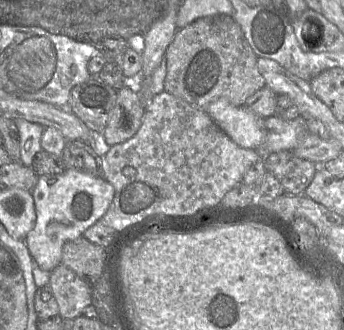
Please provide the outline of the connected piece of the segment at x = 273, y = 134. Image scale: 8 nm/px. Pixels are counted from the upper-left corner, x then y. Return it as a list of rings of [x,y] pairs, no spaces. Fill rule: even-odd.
[[[277,115],[264,119],[265,139],[256,149],[261,158],[282,150],[293,150],[307,133],[306,119],[284,120]]]

